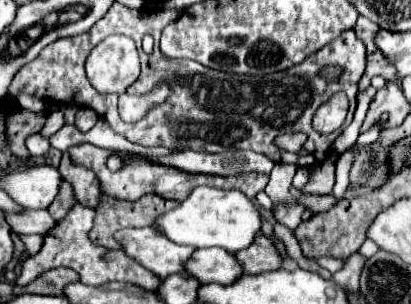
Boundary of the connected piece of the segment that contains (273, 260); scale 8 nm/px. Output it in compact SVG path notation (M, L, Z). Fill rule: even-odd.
M259 234L249 248L239 250L235 256L243 264L245 274L271 272L271 270L281 268L281 264L283 264L283 256L275 248L273 240L263 234Z

